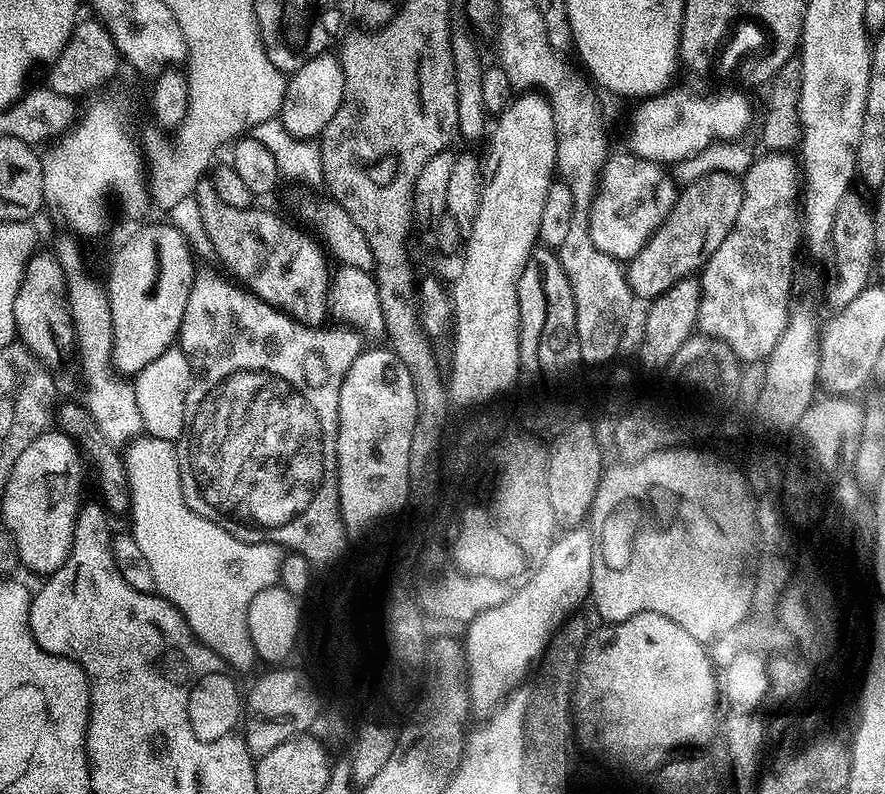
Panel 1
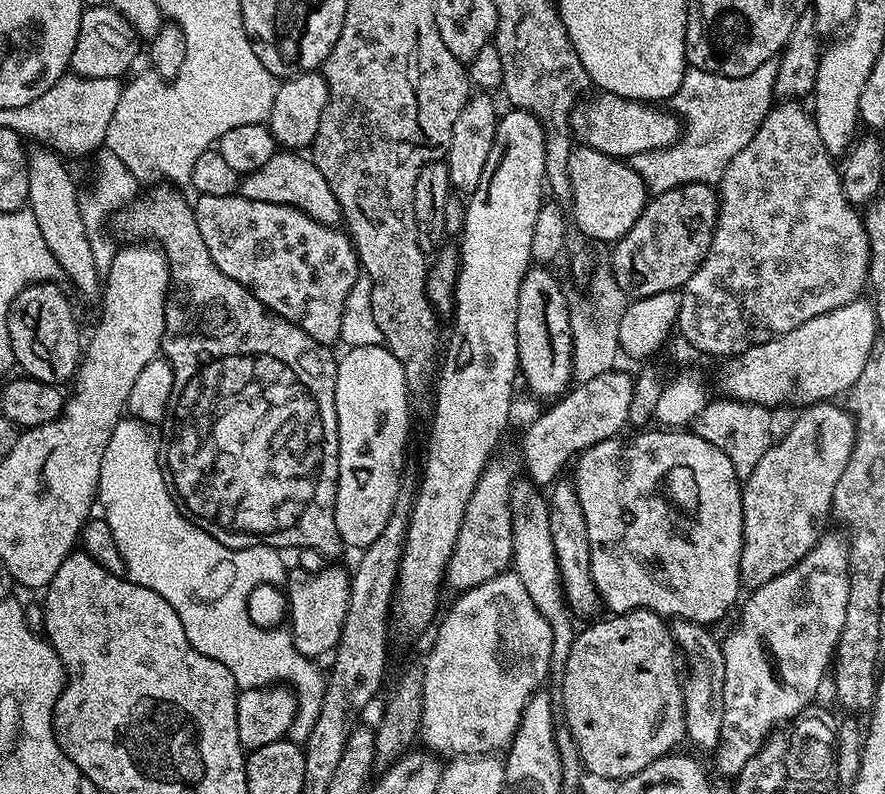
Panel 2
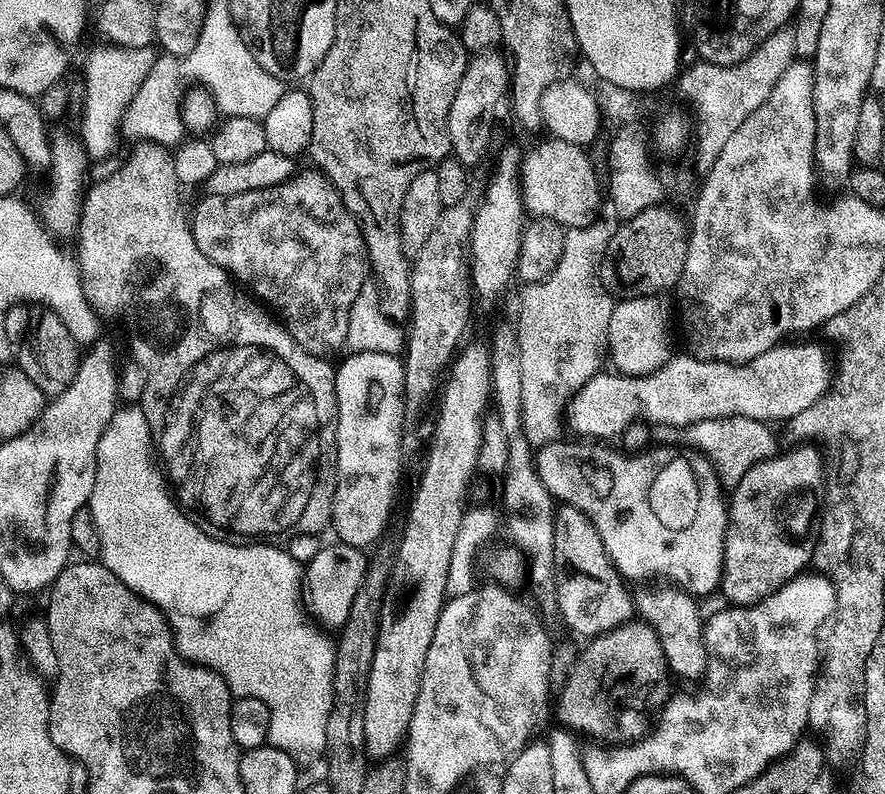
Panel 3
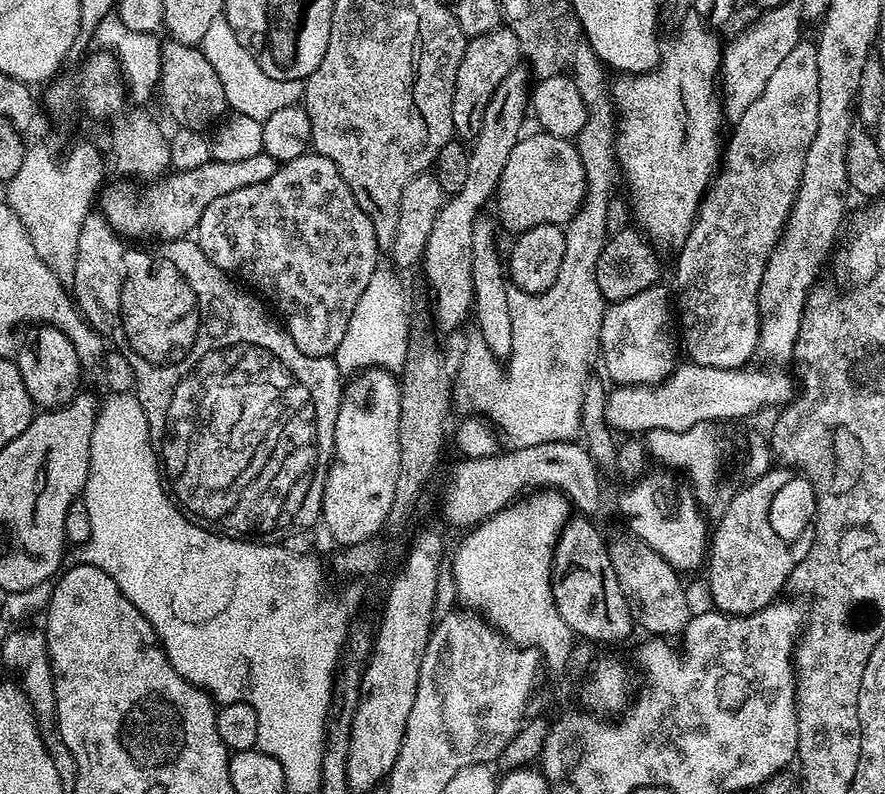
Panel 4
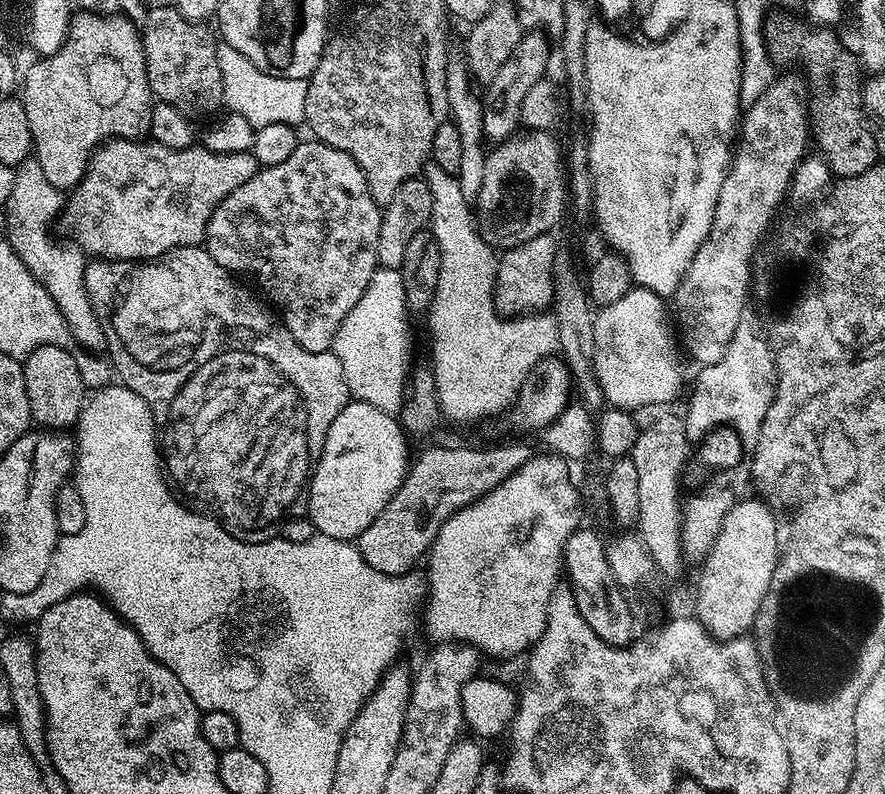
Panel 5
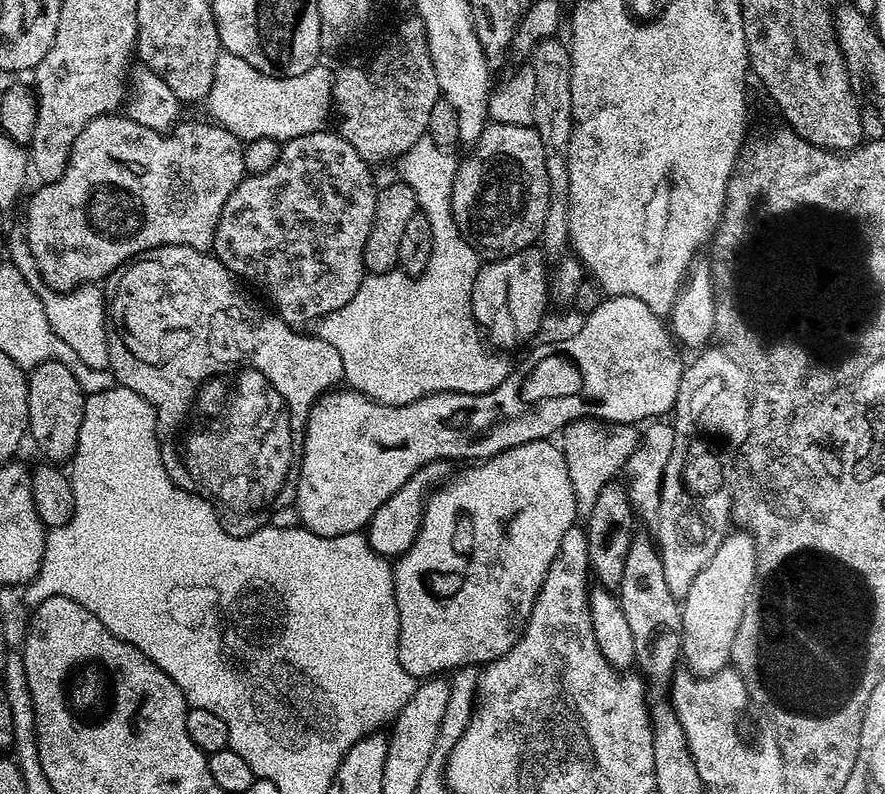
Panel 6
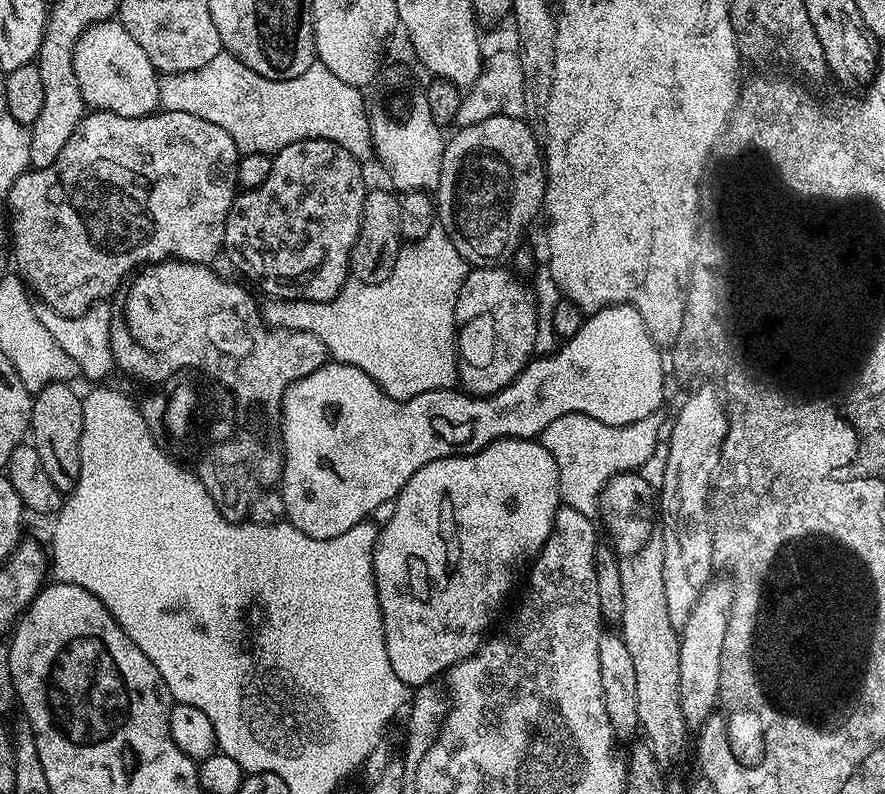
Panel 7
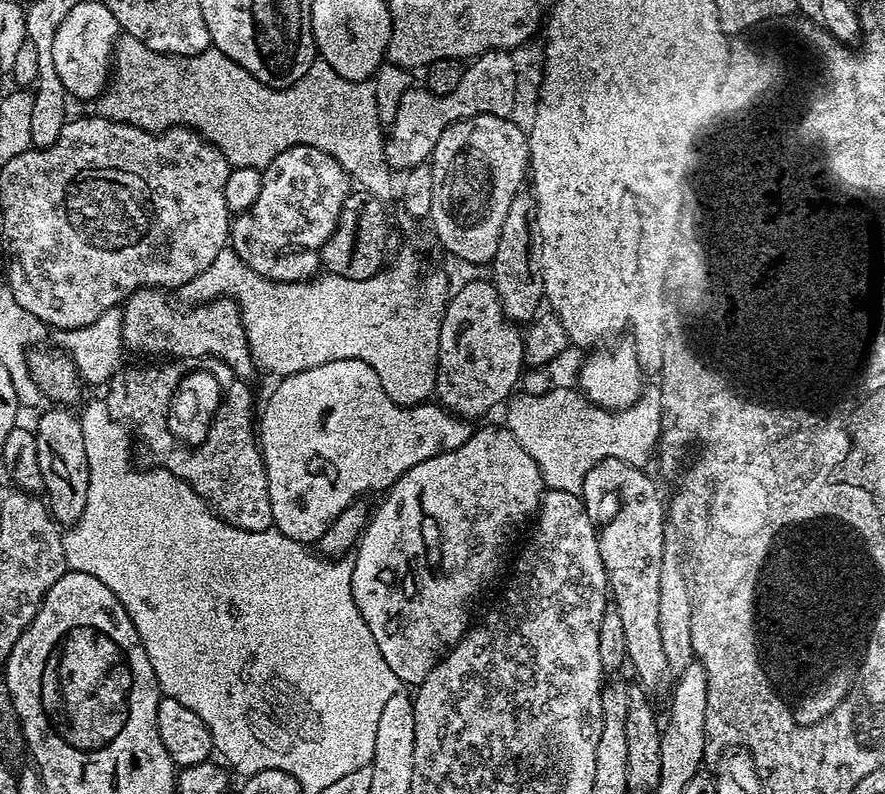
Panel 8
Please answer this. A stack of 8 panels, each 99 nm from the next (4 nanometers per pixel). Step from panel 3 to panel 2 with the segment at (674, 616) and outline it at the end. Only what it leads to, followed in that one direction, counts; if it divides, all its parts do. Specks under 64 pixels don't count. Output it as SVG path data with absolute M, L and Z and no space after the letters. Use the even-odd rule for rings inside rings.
M673 619L670 624L672 639L676 642L679 655L688 663L687 679L683 681L684 689L684 731L689 741L693 740L708 754L715 753L720 744L722 734L722 714L724 699L722 686L726 676L724 650L719 639L711 636L709 629L703 624L695 624L689 620ZM689 676L689 680L688 680Z

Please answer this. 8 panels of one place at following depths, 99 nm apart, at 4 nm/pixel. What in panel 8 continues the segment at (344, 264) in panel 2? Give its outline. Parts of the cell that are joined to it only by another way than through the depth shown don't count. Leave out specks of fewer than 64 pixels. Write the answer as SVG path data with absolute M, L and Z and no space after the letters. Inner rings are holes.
M290 146L290 150L282 150L274 162L262 169L262 190L258 190L254 206L235 213L230 224L230 247L236 251L238 258L242 258L242 262L246 262L246 266L250 266L250 270L254 270L254 274L262 274L262 278L270 278L274 282L311 280L321 271L324 244L334 234L353 188L348 171L326 154L326 150L318 150L314 146Z

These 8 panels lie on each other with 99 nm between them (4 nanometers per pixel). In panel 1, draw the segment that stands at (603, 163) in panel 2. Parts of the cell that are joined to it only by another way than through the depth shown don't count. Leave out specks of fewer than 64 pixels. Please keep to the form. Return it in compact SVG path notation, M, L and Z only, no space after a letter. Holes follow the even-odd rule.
M630 150L613 151L600 169L596 182L596 192L592 205L588 210L588 225L590 238L594 238L594 246L602 250L602 254L610 254L618 261L627 262L642 248L661 221L668 216L678 195L677 185L671 175L664 176L665 169L641 156L636 156Z

